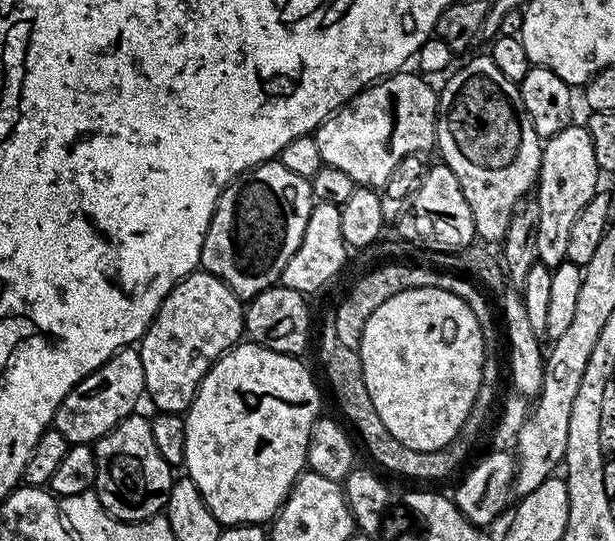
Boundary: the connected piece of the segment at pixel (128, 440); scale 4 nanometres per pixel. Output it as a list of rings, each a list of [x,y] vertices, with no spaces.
[[[131,414],[94,444],[96,495],[105,512],[123,522],[144,522],[157,517],[167,507],[174,481],[174,468],[162,460],[162,452],[158,452],[154,440],[152,423],[142,414]]]

